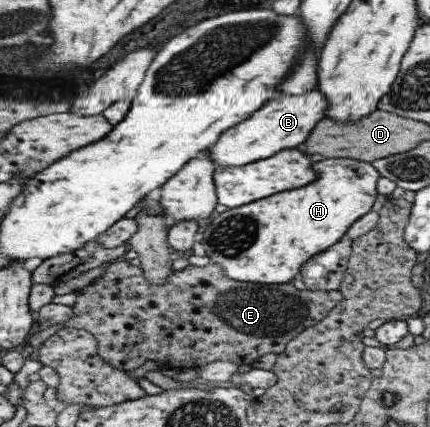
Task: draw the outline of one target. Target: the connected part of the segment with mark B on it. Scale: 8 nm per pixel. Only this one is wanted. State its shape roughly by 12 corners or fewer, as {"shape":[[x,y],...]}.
{"shape":[[315,91],[273,97],[209,147],[241,166],[301,145],[325,116]]}

